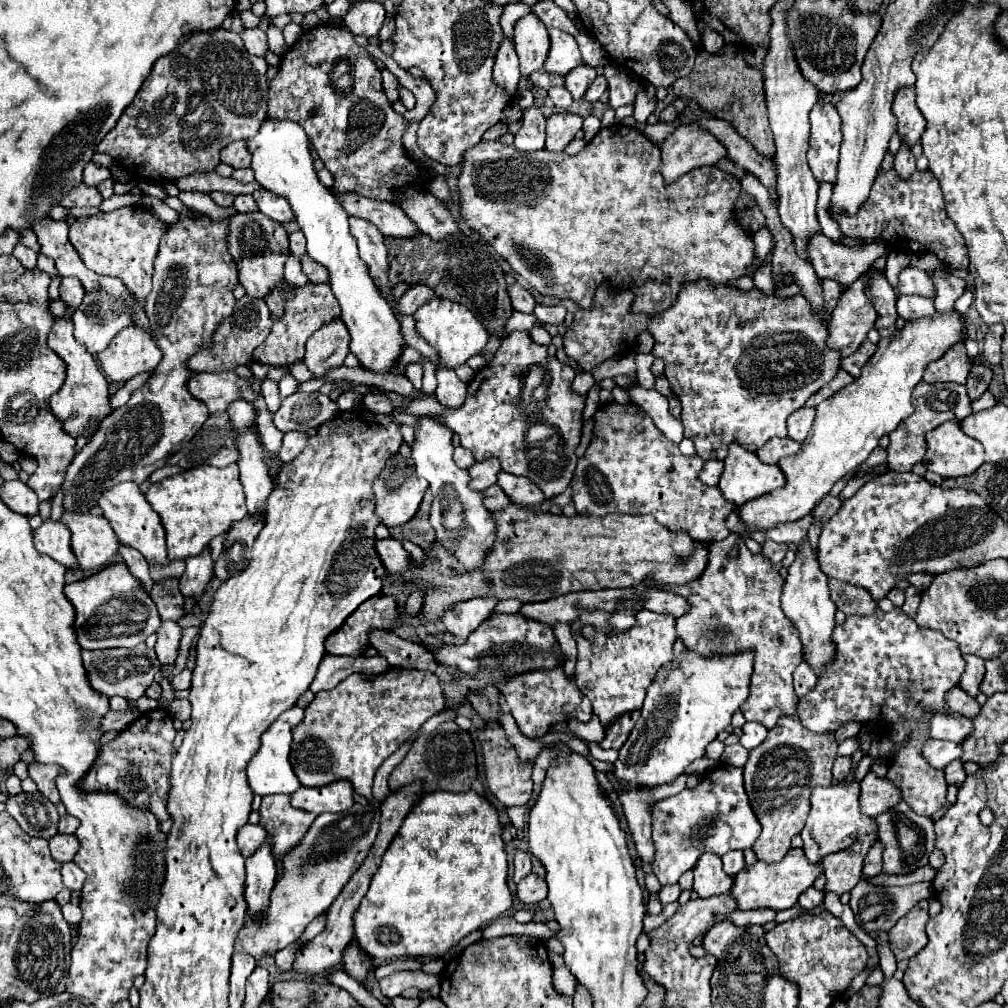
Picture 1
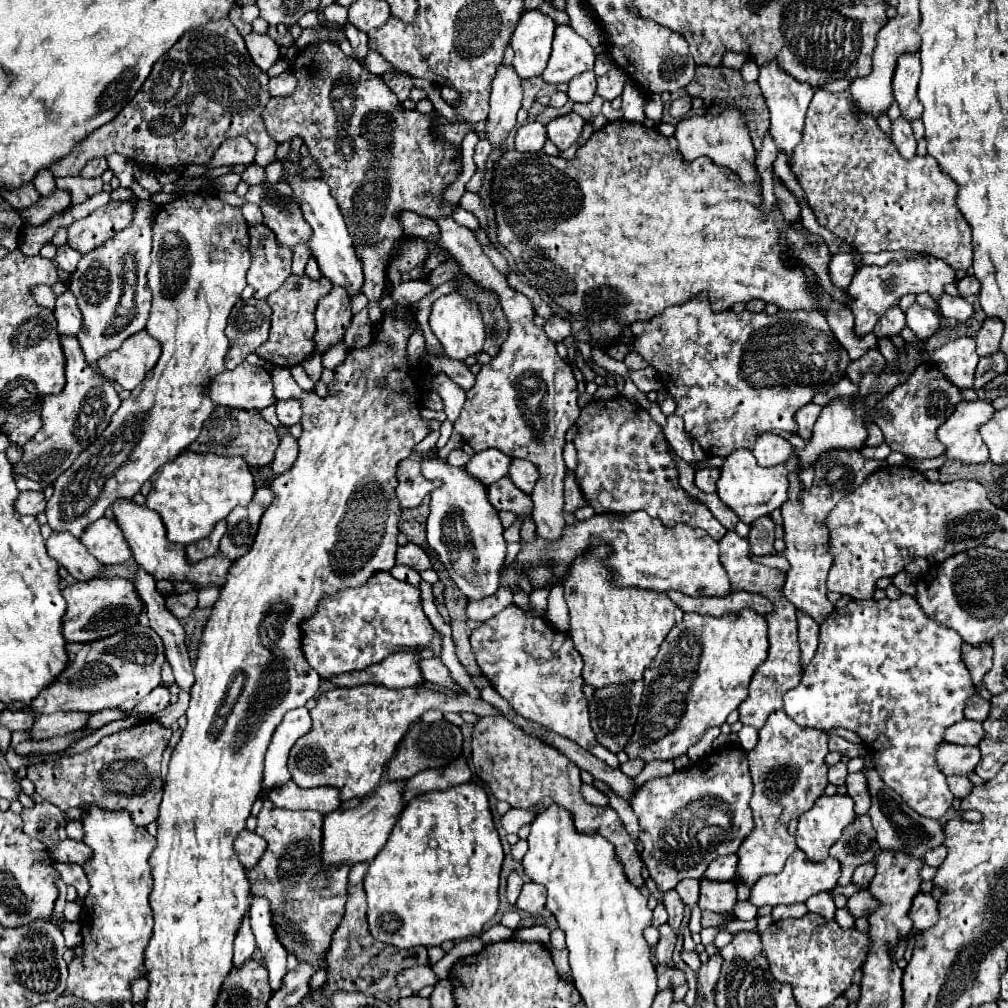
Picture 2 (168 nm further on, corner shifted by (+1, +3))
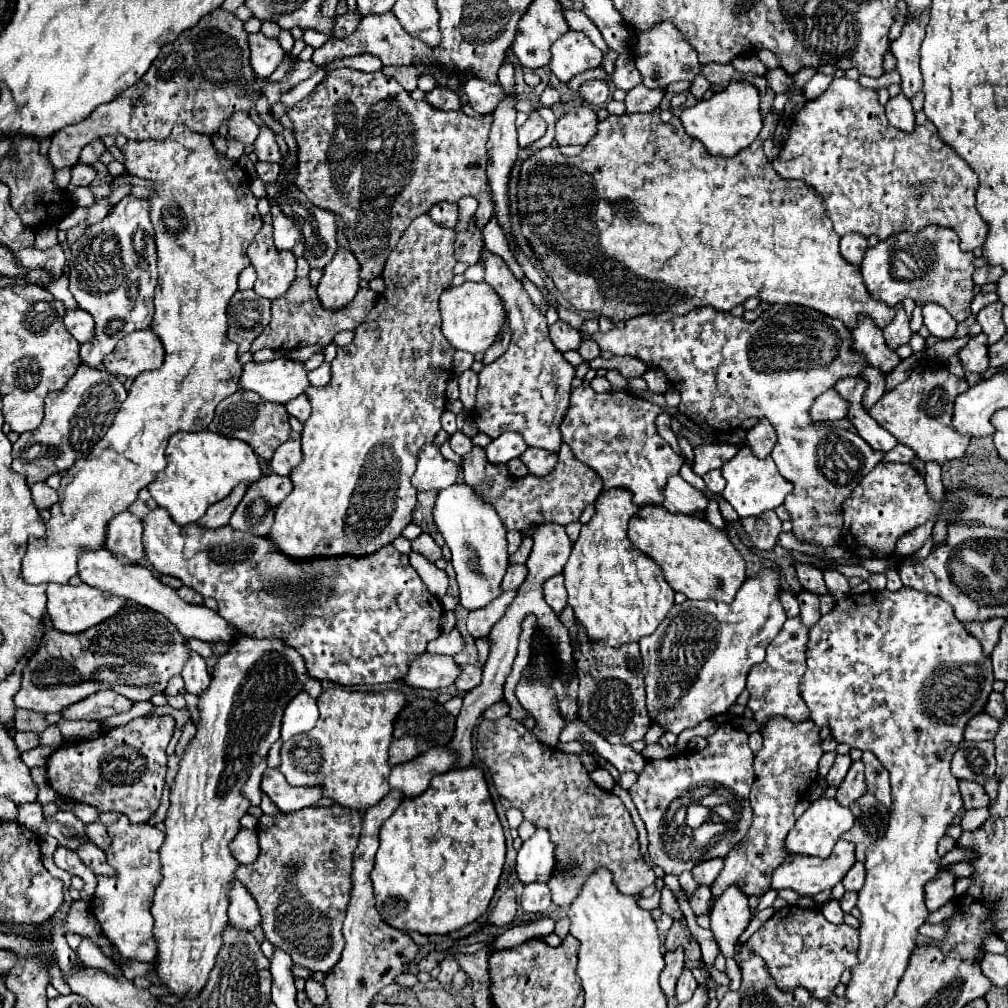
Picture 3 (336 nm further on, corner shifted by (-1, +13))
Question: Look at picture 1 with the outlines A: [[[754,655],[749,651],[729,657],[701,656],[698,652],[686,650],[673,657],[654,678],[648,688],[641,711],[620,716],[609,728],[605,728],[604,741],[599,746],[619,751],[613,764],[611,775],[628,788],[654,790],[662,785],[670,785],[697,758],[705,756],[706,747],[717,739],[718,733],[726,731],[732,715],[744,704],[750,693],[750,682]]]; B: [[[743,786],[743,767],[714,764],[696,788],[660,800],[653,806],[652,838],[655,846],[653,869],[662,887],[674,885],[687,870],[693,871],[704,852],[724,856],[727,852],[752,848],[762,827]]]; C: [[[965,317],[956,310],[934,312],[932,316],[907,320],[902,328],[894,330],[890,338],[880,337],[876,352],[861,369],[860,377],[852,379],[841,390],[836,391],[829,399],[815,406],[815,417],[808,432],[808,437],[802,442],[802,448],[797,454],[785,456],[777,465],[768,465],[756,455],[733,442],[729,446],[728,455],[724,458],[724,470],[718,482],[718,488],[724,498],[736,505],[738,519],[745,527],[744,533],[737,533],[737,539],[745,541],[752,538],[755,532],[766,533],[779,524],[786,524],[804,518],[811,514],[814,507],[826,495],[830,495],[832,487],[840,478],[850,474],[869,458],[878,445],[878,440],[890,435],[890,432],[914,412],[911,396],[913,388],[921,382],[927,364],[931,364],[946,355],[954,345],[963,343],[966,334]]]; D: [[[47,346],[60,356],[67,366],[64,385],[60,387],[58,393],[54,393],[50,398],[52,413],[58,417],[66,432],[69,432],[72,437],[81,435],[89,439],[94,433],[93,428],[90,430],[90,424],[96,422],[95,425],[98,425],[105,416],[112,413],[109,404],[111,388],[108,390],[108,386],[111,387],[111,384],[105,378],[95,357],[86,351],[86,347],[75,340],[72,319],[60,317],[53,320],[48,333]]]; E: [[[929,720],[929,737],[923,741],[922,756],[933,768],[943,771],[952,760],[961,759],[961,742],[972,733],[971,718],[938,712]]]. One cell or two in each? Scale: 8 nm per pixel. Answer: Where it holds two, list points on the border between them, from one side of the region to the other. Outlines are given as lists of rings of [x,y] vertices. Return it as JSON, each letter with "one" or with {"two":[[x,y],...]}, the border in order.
{"A":{"two":[[641,711],[630,731],[619,751]]},"B":"one","C":{"two":[[777,464],[777,467],[782,472],[784,483],[776,489],[745,501],[736,508]]},"D":"one","E":{"two":[[928,737],[948,739],[960,743]]}}

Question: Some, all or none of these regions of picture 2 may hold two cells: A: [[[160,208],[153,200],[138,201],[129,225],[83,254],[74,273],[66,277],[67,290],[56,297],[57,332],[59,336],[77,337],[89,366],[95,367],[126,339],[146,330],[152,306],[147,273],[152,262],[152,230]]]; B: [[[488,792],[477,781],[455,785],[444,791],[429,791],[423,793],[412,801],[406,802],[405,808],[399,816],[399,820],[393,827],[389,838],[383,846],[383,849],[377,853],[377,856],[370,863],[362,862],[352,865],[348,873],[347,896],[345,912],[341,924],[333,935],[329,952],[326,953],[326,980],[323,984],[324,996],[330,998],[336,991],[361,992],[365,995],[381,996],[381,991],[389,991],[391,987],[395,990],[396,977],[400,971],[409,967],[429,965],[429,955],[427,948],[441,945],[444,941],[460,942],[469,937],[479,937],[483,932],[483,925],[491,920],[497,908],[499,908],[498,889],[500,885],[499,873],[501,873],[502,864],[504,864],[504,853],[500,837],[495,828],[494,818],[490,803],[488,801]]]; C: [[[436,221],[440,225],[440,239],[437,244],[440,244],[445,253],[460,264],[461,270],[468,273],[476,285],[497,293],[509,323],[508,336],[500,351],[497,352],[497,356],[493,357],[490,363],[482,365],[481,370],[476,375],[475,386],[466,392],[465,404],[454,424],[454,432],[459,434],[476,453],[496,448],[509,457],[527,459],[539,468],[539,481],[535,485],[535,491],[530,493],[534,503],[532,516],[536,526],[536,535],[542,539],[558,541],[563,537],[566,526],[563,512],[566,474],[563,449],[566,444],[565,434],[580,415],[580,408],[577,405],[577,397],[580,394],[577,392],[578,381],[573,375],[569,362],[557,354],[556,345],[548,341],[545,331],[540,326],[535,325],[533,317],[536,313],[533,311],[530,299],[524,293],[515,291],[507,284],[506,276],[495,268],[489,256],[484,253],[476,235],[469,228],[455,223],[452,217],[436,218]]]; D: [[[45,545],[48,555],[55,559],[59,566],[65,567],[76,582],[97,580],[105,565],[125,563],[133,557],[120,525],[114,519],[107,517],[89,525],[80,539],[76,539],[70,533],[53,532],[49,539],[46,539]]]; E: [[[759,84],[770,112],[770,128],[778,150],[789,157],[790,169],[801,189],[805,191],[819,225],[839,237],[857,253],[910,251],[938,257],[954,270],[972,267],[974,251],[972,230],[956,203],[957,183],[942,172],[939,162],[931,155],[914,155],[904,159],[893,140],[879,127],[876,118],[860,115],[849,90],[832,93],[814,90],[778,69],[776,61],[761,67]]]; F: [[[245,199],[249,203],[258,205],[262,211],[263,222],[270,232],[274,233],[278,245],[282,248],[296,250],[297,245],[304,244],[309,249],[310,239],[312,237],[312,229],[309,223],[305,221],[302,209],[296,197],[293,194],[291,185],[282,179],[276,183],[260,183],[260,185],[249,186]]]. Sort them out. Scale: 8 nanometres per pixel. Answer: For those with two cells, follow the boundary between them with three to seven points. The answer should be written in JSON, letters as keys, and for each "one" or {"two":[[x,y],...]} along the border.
{"A":{"two":[[67,290],[75,298],[82,317],[81,328],[77,336]]},"B":{"two":[[370,863],[363,877],[368,931],[374,938],[399,948],[416,945],[426,948]]},"C":"one","D":{"two":[[80,539],[84,546],[104,565]]},"E":{"two":[[814,90],[806,108],[801,127],[800,141],[792,149],[790,158]]},"F":"one"}

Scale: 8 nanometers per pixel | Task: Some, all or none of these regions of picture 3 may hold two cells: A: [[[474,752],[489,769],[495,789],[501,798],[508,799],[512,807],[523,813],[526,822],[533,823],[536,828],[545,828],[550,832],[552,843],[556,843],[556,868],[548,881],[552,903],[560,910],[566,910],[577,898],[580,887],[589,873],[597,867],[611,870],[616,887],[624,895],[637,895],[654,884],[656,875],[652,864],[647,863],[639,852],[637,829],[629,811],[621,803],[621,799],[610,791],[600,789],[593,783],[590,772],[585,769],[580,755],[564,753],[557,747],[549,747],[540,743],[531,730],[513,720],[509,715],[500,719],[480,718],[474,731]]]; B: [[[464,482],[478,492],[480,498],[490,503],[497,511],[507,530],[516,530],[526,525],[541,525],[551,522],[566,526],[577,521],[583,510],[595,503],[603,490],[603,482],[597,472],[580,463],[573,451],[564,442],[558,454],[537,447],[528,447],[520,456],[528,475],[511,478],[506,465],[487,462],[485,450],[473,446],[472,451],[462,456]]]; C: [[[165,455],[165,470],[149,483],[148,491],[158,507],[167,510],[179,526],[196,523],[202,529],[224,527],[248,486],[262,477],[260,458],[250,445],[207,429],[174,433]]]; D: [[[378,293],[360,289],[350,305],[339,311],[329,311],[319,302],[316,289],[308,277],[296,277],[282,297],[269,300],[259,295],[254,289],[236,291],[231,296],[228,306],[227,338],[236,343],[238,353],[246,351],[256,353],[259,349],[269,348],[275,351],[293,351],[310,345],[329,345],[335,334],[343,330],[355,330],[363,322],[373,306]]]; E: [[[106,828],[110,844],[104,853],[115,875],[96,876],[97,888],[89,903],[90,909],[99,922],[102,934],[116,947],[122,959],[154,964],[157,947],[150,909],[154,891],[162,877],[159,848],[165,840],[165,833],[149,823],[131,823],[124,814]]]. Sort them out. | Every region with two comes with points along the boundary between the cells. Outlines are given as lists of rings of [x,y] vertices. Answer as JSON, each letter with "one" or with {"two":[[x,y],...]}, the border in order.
{"A":"one","B":{"two":[[558,454],[554,467],[545,475],[536,476],[528,474]]},"C":{"two":[[248,485],[241,482],[220,501],[210,505],[205,513],[195,522]]},"D":{"two":[[271,300],[269,305],[270,319],[250,344],[250,350]]},"E":"one"}

